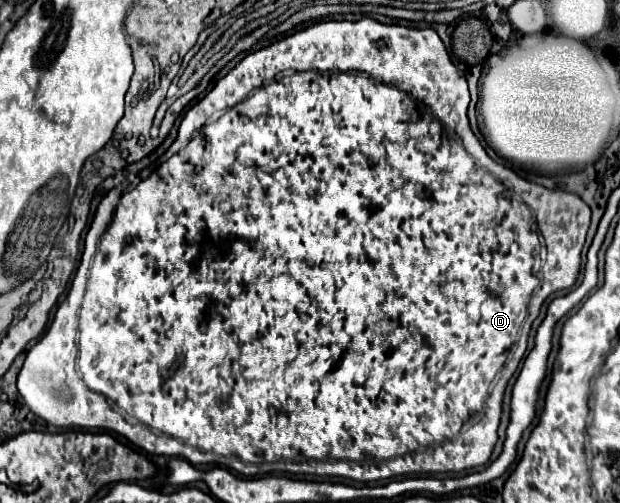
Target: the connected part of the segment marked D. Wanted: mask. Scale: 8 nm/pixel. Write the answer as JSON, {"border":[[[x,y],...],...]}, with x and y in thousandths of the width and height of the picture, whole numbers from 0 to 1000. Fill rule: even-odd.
{"border":[[[585,34],[585,38],[579,38],[579,42],[515,42],[515,46],[505,46],[505,50],[498,50],[498,54],[495,54],[495,58],[485,58],[485,62],[479,62],[479,66],[473,66],[473,70],[466,70],[466,74],[460,74],[460,78],[453,78],[453,82],[447,82],[447,85],[440,85],[440,89],[434,89],[434,93],[427,93],[427,97],[418,97],[418,101],[411,101],[411,105],[402,105],[402,109],[398,109],[398,113],[395,113],[395,117],[392,117],[392,121],[389,121],[389,125],[385,125],[385,129],[382,129],[382,133],[379,133],[379,137],[376,137],[376,141],[369,141],[369,145],[366,145],[366,149],[363,149],[363,153],[360,153],[360,157],[353,157],[353,161],[350,161],[350,169],[347,169],[347,173],[344,173],[344,177],[340,177],[340,181],[337,181],[337,185],[334,185],[334,189],[331,189],[331,193],[327,193],[327,197],[324,197],[324,201],[321,201],[321,205],[315,205],[315,209],[311,209],[311,213],[308,213],[308,217],[305,217],[305,221],[302,221],[302,225],[298,225],[298,233],[295,233],[295,241],[292,241],[292,249],[289,249],[289,264],[285,264],[285,272],[284,272],[284,276],[282,276],[282,280],[281,280],[281,282],[279,282],[279,286],[277,286],[277,288],[276,288],[276,290],[274,290],[274,292],[273,292],[273,296],[271,296],[271,298],[269,298],[269,300],[268,300],[268,302],[266,302],[266,304],[265,304],[265,306],[263,306],[263,308],[261,308],[261,310],[260,310],[260,312],[258,312],[258,314],[256,314],[256,316],[255,316],[255,318],[253,318],[253,322],[252,322],[252,326],[250,326],[250,328],[258,328],[258,326],[261,326],[261,324],[263,324],[263,322],[266,322],[266,324],[263,324],[263,328],[260,328],[260,332],[256,332],[256,336],[253,336],[253,340],[247,340],[247,344],[244,344],[244,348],[240,348],[240,352],[237,352],[237,356],[234,356],[234,360],[227,360],[227,364],[224,364],[224,368],[221,368],[221,372],[218,372],[218,376],[215,376],[215,380],[208,380],[208,384],[202,384],[202,388],[198,388],[198,392],[195,392],[195,372],[185,372],[185,376],[179,376],[179,380],[176,380],[176,382],[174,382],[174,384],[173,384],[173,386],[171,386],[171,388],[169,388],[169,390],[168,390],[168,392],[166,392],[166,396],[163,396],[163,404],[160,404],[160,412],[156,412],[156,416],[153,416],[153,425],[152,425],[152,427],[150,427],[150,439],[147,439],[147,447],[144,447],[144,459],[140,459],[140,471],[137,471],[137,483],[135,483],[135,497],[134,497],[134,503],[132,503],[132,513],[131,513],[131,521],[129,521],[129,527],[127,527],[127,531],[126,531],[126,535],[124,535],[124,541],[123,541],[123,543],[121,543],[121,555],[118,555],[118,567],[115,567],[115,575],[111,575],[111,583],[108,583],[108,590],[105,590],[105,598],[102,598],[102,602],[98,602],[98,606],[95,606],[95,610],[92,610],[92,622],[89,622],[89,634],[85,634],[85,642],[82,642],[82,650],[79,650],[79,654],[76,654],[76,662],[73,662],[73,666],[69,666],[69,670],[66,670],[66,678],[60,678],[60,686],[56,686],[56,690],[53,690],[53,694],[50,694],[50,698],[47,698],[47,702],[44,702],[44,714],[40,714],[40,722],[37,722],[37,730],[34,730],[34,738],[31,738],[31,750],[27,750],[27,773],[31,773],[31,781],[34,781],[34,789],[37,789],[37,793],[40,793],[40,801],[44,801],[44,805],[47,805],[47,813],[50,813],[50,817],[53,817],[53,821],[56,821],[56,825],[63,825],[63,829],[69,829],[69,833],[73,833],[73,837],[76,837],[76,841],[82,841],[82,845],[89,845],[89,849],[121,849],[121,845],[124,845],[124,849],[153,849],[153,853],[169,853],[169,857],[182,857],[182,861],[189,861],[189,865],[198,865],[198,869],[202,869],[202,873],[205,873],[205,877],[208,877],[208,881],[211,881],[211,885],[218,885],[218,889],[221,889],[221,893],[227,893],[227,897],[234,897],[234,901],[240,901],[240,905],[273,905],[273,909],[285,909],[285,905],[289,905],[289,909],[295,909],[295,913],[302,913],[302,917],[305,917],[305,920],[311,920],[311,924],[353,924],[353,928],[369,928],[369,932],[373,932],[373,936],[379,936],[379,940],[389,940],[389,944],[395,944],[395,948],[411,948],[411,944],[437,944],[437,940],[485,940],[485,944],[511,944],[511,948],[556,948],[556,952],[566,952],[566,956],[582,956],[582,960],[595,960],[595,956],[608,956],[608,924],[605,924],[605,920],[598,920],[598,924],[595,924],[595,920],[585,920],[585,917],[624,917],[624,928],[627,928],[627,948],[650,948],[650,944],[695,944],[695,940],[737,940],[737,936],[747,936],[747,932],[760,932],[760,928],[773,928],[773,924],[779,924],[779,920],[785,920],[785,917],[789,917],[789,909],[792,909],[792,897],[795,897],[795,889],[798,889],[798,883],[800,883],[800,881],[802,881],[802,853],[805,853],[805,837],[808,837],[808,805],[811,805],[811,781],[815,781],[815,769],[818,769],[818,761],[821,761],[821,753],[824,753],[824,750],[827,750],[827,742],[831,742],[831,738],[834,738],[834,722],[837,722],[837,718],[840,718],[840,714],[844,714],[844,706],[847,706],[847,698],[850,698],[850,690],[848,690],[848,680],[850,680],[850,674],[852,674],[852,668],[853,668],[853,660],[855,660],[855,654],[856,654],[856,642],[860,642],[860,638],[863,638],[863,634],[866,634],[866,630],[869,630],[869,614],[873,614],[873,606],[876,606],[876,598],[879,598],[879,594],[882,594],[882,590],[885,590],[885,586],[889,586],[889,583],[895,583],[895,579],[905,579],[905,575],[918,575],[918,571],[924,571],[924,567],[927,567],[927,559],[931,559],[931,551],[934,551],[934,535],[937,535],[937,495],[940,495],[940,487],[944,487],[944,467],[947,467],[947,455],[950,455],[950,439],[953,439],[953,416],[950,416],[950,408],[947,408],[947,404],[944,404],[944,400],[940,400],[940,396],[937,396],[937,392],[934,392],[934,388],[924,388],[924,384],[911,384],[911,380],[902,380],[902,376],[879,376],[879,372],[873,372],[873,368],[863,368],[863,364],[856,364],[856,360],[847,360],[847,356],[840,356],[840,352],[837,352],[837,348],[831,348],[831,344],[827,344],[827,340],[824,340],[824,336],[818,336],[818,332],[811,332],[811,328],[805,328],[805,324],[798,324],[798,320],[795,320],[795,316],[792,316],[792,312],[785,312],[785,304],[782,304],[782,296],[779,296],[779,292],[776,292],[776,284],[773,284],[773,276],[769,276],[769,272],[766,272],[766,268],[763,268],[763,260],[760,260],[760,256],[756,256],[756,237],[753,237],[753,209],[756,209],[756,177],[753,177],[753,157],[750,157],[750,145],[747,145],[747,141],[744,141],[744,137],[737,137],[737,133],[734,133],[734,129],[731,129],[731,121],[727,121],[727,113],[724,113],[724,105],[721,105],[721,97],[718,97],[718,89],[715,89],[715,82],[711,82],[711,78],[708,78],[708,70],[705,70],[705,66],[702,66],[702,62],[698,62],[698,58],[695,58],[695,54],[685,54],[685,58],[673,58],[673,54],[650,54],[650,50],[621,50],[621,46],[611,46],[611,42],[605,42],[605,38],[598,38],[598,34]],[[515,141],[582,141],[582,145],[592,145],[592,149],[598,149],[598,153],[585,153],[585,149],[573,149],[573,145],[540,145],[540,149],[534,149],[534,145],[515,145]],[[365,217],[369,217],[369,221],[366,221],[366,225],[363,225],[363,229],[360,229],[360,233],[356,233],[356,237],[350,237],[350,241],[347,241],[347,245],[337,245],[337,249],[332,249],[332,247],[334,247],[334,245],[335,245],[335,237],[337,237],[337,235],[339,235],[339,233],[340,233],[340,229],[342,229],[342,227],[344,227],[344,225],[347,225],[347,223],[350,223],[350,221],[363,221],[363,219],[365,219]]]}

